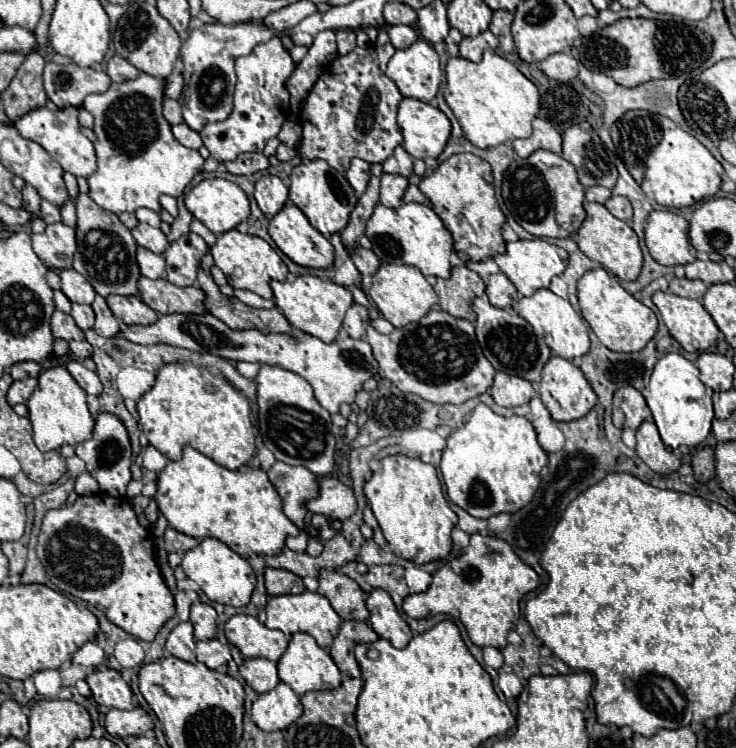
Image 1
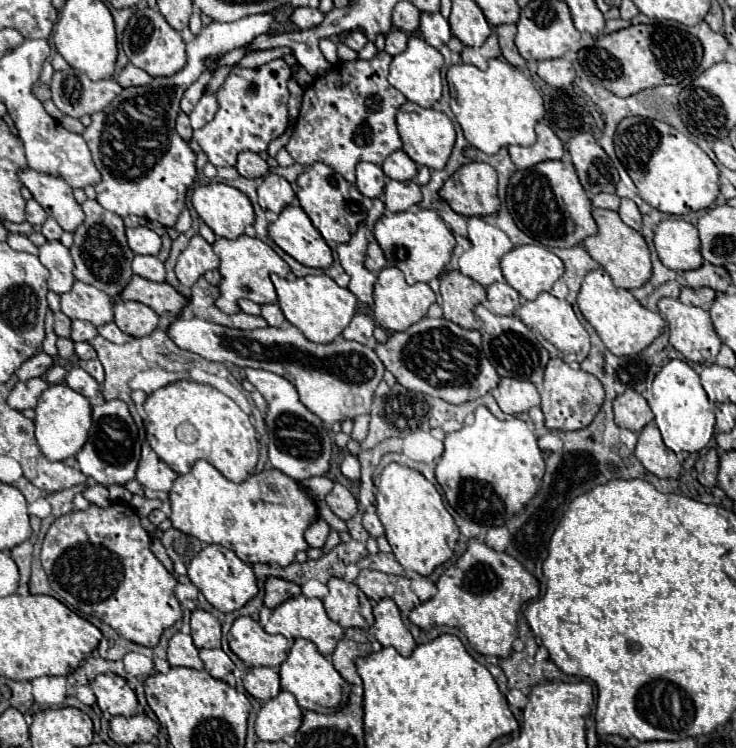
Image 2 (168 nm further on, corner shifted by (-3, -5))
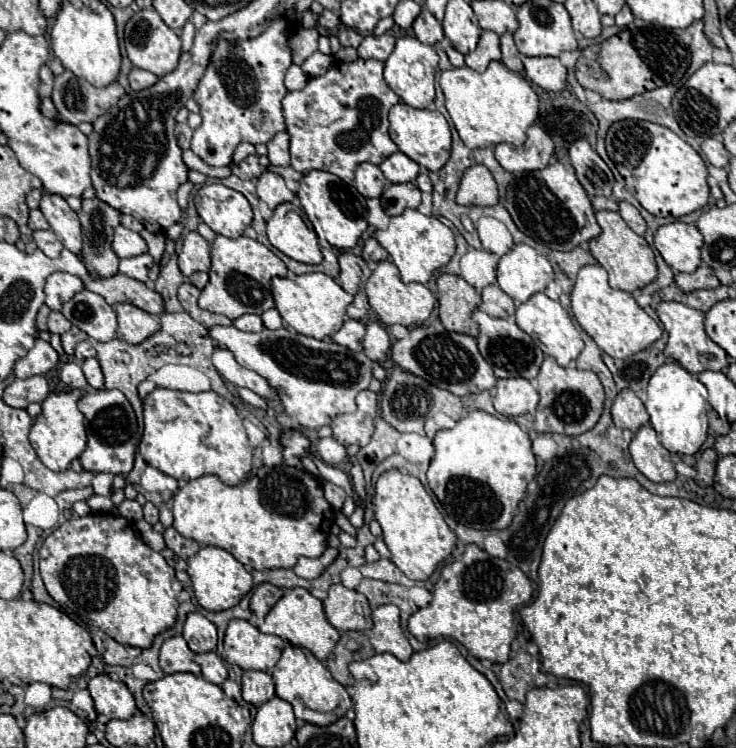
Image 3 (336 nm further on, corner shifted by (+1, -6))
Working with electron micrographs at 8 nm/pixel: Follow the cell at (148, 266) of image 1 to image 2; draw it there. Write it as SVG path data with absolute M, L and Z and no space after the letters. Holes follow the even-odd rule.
M136 255L132 261L132 269L136 275L148 281L166 281L164 263L154 255Z

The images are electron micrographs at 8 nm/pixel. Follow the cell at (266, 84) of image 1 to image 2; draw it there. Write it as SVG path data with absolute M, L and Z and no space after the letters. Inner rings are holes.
M274 59L256 69L234 67L222 87L218 89L220 109L216 117L202 129L194 131L194 139L216 167L236 165L240 151L262 153L268 143L276 139L288 125L288 79L292 71L284 59Z

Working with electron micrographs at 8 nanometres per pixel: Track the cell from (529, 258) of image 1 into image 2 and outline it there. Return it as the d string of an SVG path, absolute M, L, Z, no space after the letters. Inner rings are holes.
M542 245L514 247L502 257L500 267L508 285L512 285L528 301L550 291L554 281L564 275L560 257Z

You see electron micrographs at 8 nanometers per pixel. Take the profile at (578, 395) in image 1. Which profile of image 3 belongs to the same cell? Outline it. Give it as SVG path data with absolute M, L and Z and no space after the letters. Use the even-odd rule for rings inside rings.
M546 358L538 372L538 394L540 402L536 408L534 428L536 432L556 432L578 436L594 428L604 408L604 388L600 378L594 372L564 368L554 358Z

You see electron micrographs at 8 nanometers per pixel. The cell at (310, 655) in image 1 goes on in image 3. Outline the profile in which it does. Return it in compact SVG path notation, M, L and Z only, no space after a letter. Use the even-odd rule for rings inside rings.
M288 644L282 650L278 664L274 666L272 676L276 684L276 696L292 704L296 720L310 722L314 726L328 726L338 718L346 716L346 712L352 708L346 688L340 682L336 682L328 668L306 648Z

